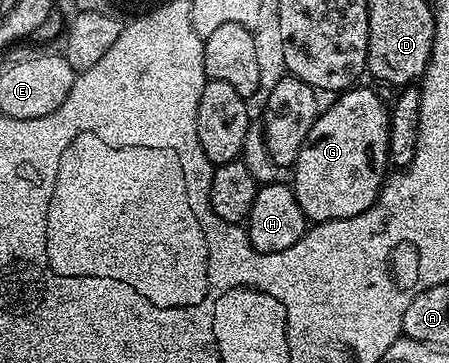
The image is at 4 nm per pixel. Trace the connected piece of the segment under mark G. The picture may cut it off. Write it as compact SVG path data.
M352 86L336 95L331 105L324 107L320 111L319 117L313 122L313 130L309 130L309 134L305 138L305 142L301 146L301 154L297 154L293 165L293 173L295 172L295 180L293 179L293 187L297 202L301 202L301 210L307 216L308 221L318 222L320 220L340 220L341 218L353 218L357 214L361 214L365 210L373 208L375 199L379 196L379 191L383 189L383 182L389 172L389 161L387 159L387 143L389 142L389 130L387 127L391 125L388 105L383 104L383 100L371 88L363 88L364 86Z

